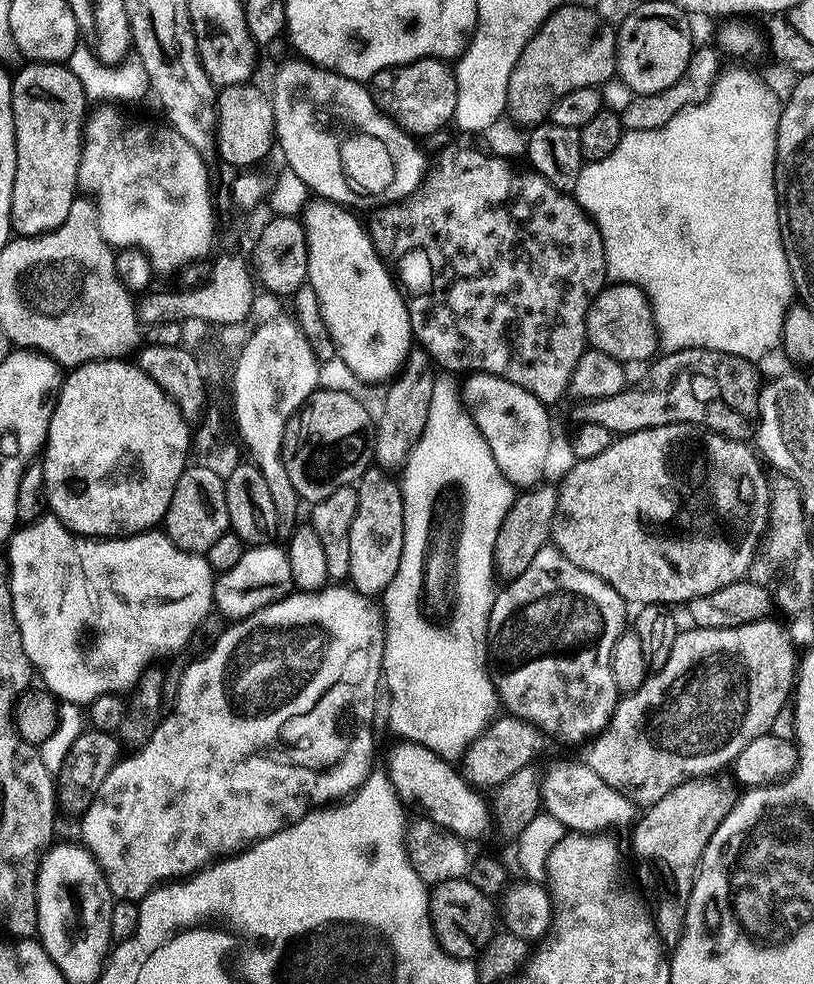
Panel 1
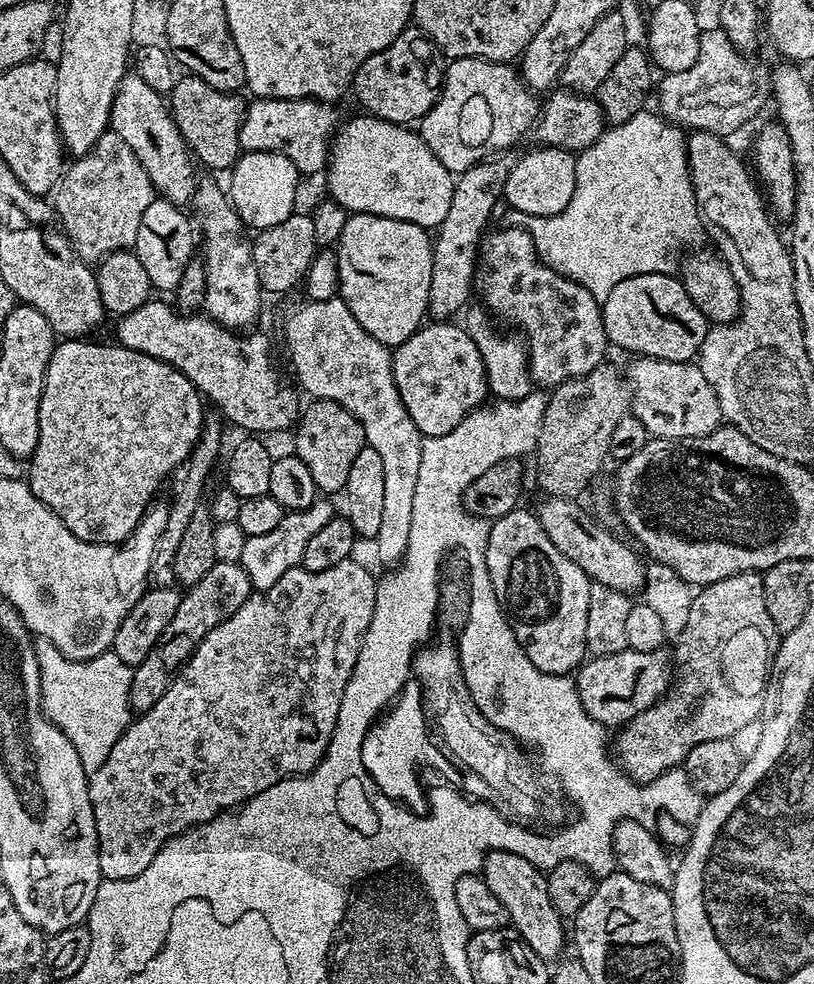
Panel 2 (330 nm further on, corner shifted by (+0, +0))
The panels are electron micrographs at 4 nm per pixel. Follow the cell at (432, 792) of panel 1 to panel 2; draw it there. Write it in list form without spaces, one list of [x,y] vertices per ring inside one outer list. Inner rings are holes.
[[[509,852],[488,853],[484,858],[482,875],[494,898],[506,906],[511,927],[516,929],[526,946],[530,946],[530,950],[534,950],[534,954],[541,956],[545,962],[555,961],[564,948],[566,920],[558,914],[558,910],[554,910],[554,902],[550,902],[547,875],[526,858]]]

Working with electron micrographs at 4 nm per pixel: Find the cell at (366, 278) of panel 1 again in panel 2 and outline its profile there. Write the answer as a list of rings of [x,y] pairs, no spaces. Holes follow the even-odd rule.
[[[349,215],[334,251],[340,275],[339,299],[350,306],[358,326],[378,342],[395,346],[406,342],[425,323],[430,298],[433,237],[429,229],[414,222],[371,216]]]

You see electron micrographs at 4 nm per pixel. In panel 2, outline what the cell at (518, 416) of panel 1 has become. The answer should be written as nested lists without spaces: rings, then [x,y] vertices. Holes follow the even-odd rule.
[[[428,322],[406,342],[395,345],[392,373],[398,394],[421,436],[450,434],[490,396],[487,368],[474,338],[456,322]]]

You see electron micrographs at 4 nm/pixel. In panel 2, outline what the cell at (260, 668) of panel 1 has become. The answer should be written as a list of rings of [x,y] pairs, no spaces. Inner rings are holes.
[[[349,558],[338,562],[338,566],[330,566],[330,570],[321,572],[307,572],[303,566],[297,566],[282,574],[282,578],[274,582],[274,586],[253,591],[232,617],[214,626],[201,638],[187,663],[173,676],[166,694],[162,694],[162,698],[158,698],[156,705],[150,706],[148,712],[139,713],[122,734],[122,738],[114,742],[114,750],[110,750],[106,762],[102,762],[102,766],[98,766],[98,770],[88,778],[90,806],[94,810],[94,826],[98,834],[98,866],[103,879],[125,880],[142,874],[142,870],[146,870],[146,866],[154,862],[154,854],[158,854],[158,850],[162,850],[162,846],[166,846],[166,842],[170,842],[175,836],[181,836],[199,824],[210,822],[215,816],[223,816],[245,800],[262,794],[262,790],[270,790],[270,786],[278,782],[310,773],[320,765],[330,738],[336,732],[342,694],[358,662],[366,622],[371,620],[376,605],[377,577],[372,577],[362,565],[355,564],[354,561],[355,559]]]

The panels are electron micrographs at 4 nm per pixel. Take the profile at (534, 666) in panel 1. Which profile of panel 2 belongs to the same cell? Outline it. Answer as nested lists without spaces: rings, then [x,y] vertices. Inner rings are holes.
[[[517,506],[510,514],[491,521],[486,566],[500,609],[526,650],[526,658],[548,674],[575,673],[589,655],[586,610],[590,610],[593,581],[554,546],[535,511]]]

